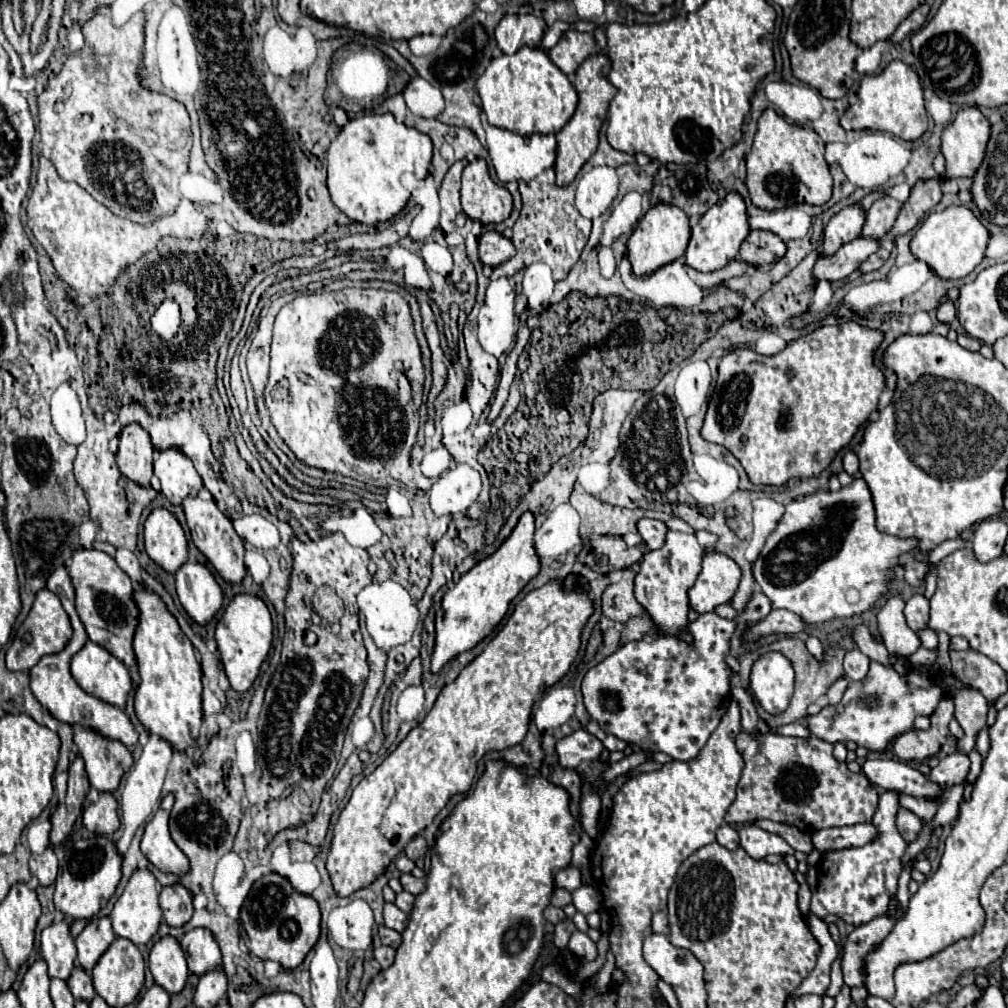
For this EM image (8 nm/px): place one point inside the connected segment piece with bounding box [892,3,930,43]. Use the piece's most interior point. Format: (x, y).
(915, 20)

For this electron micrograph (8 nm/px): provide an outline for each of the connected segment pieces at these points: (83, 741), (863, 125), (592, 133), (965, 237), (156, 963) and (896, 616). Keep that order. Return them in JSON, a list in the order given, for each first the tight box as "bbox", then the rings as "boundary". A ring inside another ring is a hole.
[{"bbox":[74,725,134,793],"boundary":[[[74,725],[74,743],[86,763],[90,785],[96,791],[114,793],[134,763],[132,753],[120,741],[104,739],[80,725]]]},{"bbox":[840,61,928,141],"boundary":[[[892,61],[882,73],[866,75],[858,89],[858,101],[846,109],[840,119],[844,129],[870,129],[870,131],[888,131],[904,141],[918,139],[926,127],[928,117],[924,109],[924,93],[916,71],[902,61]]]},{"bbox":[556,59,616,185],"boundary":[[[586,59],[578,71],[576,71],[576,81],[574,81],[574,87],[578,91],[578,107],[576,107],[576,113],[572,115],[572,119],[556,133],[556,139],[558,139],[558,159],[556,159],[556,181],[558,185],[568,185],[576,173],[580,171],[580,167],[592,157],[592,153],[596,151],[596,145],[598,145],[598,131],[606,119],[606,111],[608,111],[608,103],[612,101],[616,89],[614,85],[610,85],[608,77],[604,77],[602,73],[602,63],[596,61],[596,59]]]},{"bbox":[910,205,990,279],"boundary":[[[954,205],[928,213],[914,233],[910,249],[918,259],[926,261],[940,279],[962,279],[984,259],[988,239],[990,231],[984,227],[984,223],[968,207]]]},{"bbox":[150,937,188,995],"boundary":[[[162,937],[150,951],[150,973],[154,981],[170,995],[184,989],[188,979],[186,957],[180,943],[174,937]]]},{"bbox":[878,597,920,657],"boundary":[[[890,597],[884,609],[878,613],[878,629],[890,653],[908,657],[920,647],[920,637],[906,625],[902,609],[904,601],[900,597]]]}]

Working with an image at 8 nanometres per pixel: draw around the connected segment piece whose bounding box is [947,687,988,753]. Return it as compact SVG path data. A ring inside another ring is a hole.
M947 687L947 695L951 696L955 704L954 717L960 721L960 725L964 729L964 737L956 741L956 749L970 753L976 743L976 733L986 727L988 701L982 697L982 693L974 691L974 689Z

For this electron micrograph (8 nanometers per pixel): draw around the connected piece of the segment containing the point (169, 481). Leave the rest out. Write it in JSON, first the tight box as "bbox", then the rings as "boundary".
{"bbox":[154,449,202,505],"boundary":[[[178,449],[162,451],[154,459],[154,475],[160,479],[160,493],[172,505],[180,505],[186,497],[196,497],[202,489],[202,479],[192,461]]]}

